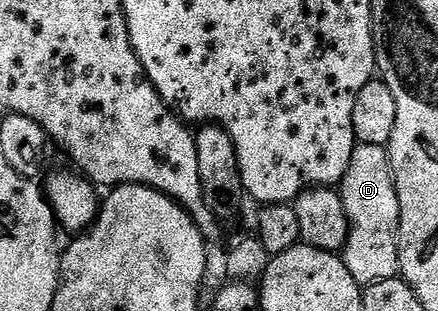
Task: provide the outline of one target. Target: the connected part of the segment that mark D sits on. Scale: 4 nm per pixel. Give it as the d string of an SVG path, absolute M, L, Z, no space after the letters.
M357 144L347 166L347 174L339 185L343 210L349 219L349 237L343 249L343 259L351 278L362 286L398 279L399 198L393 185L389 165L389 149L383 144Z

